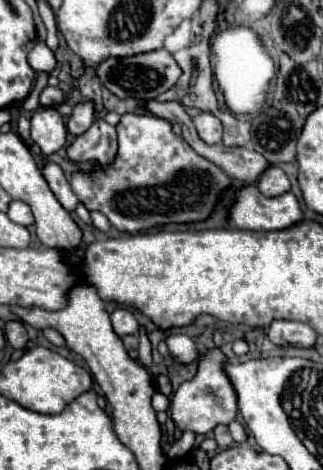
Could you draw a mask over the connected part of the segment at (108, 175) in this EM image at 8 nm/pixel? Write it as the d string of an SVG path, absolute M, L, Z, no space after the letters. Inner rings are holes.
M127 112L121 116L121 122L117 124L117 136L119 136L119 152L115 162L93 174L73 174L71 188L87 210L103 212L109 218L111 226L115 226L121 232L135 234L153 228L157 224L205 220L211 214L215 202L219 200L219 194L231 184L231 178L221 168L217 168L213 162L193 152L191 146L173 132L171 122L163 118L157 118L153 114Z

